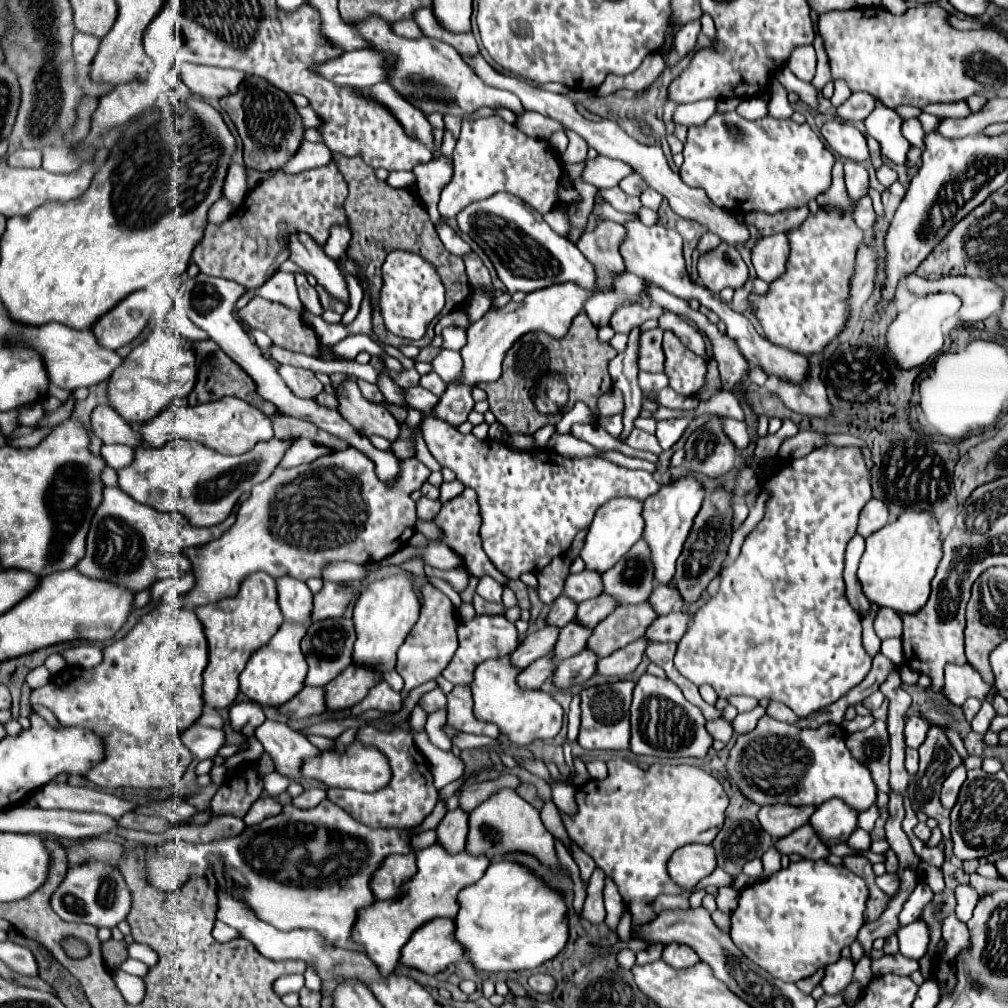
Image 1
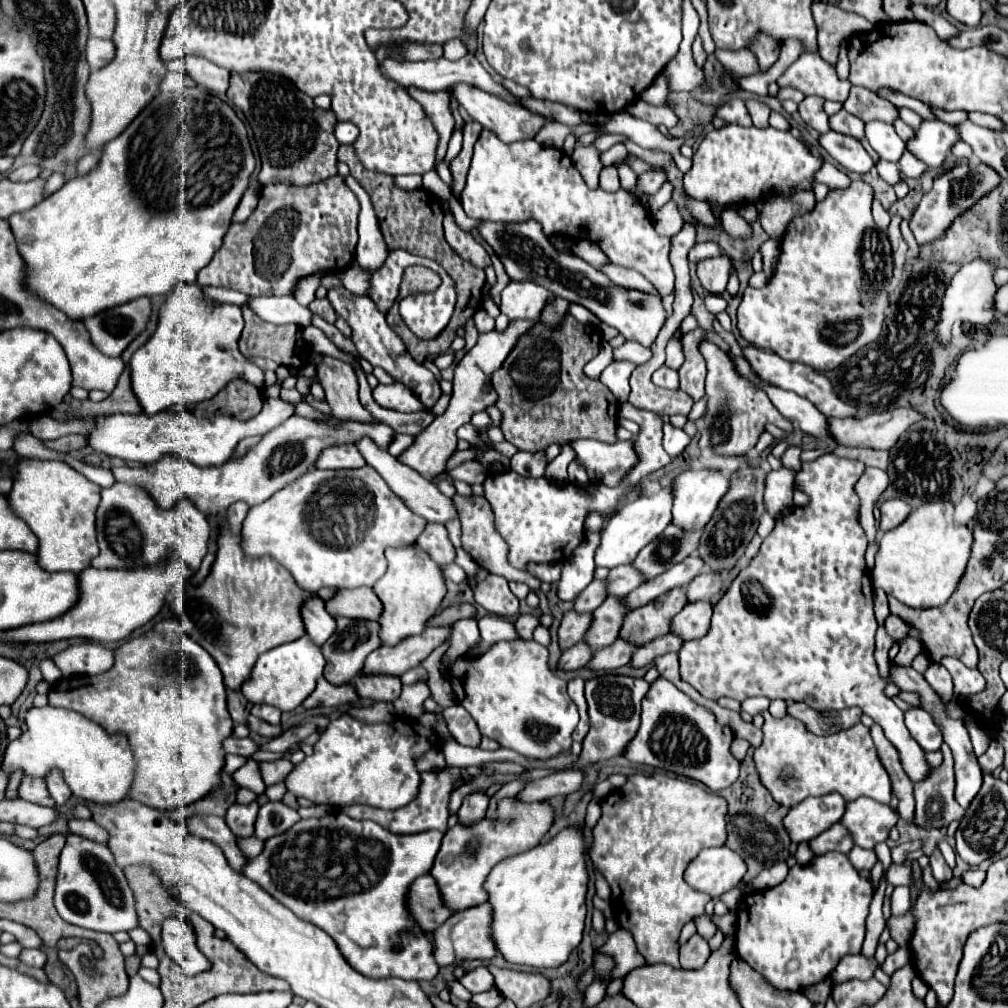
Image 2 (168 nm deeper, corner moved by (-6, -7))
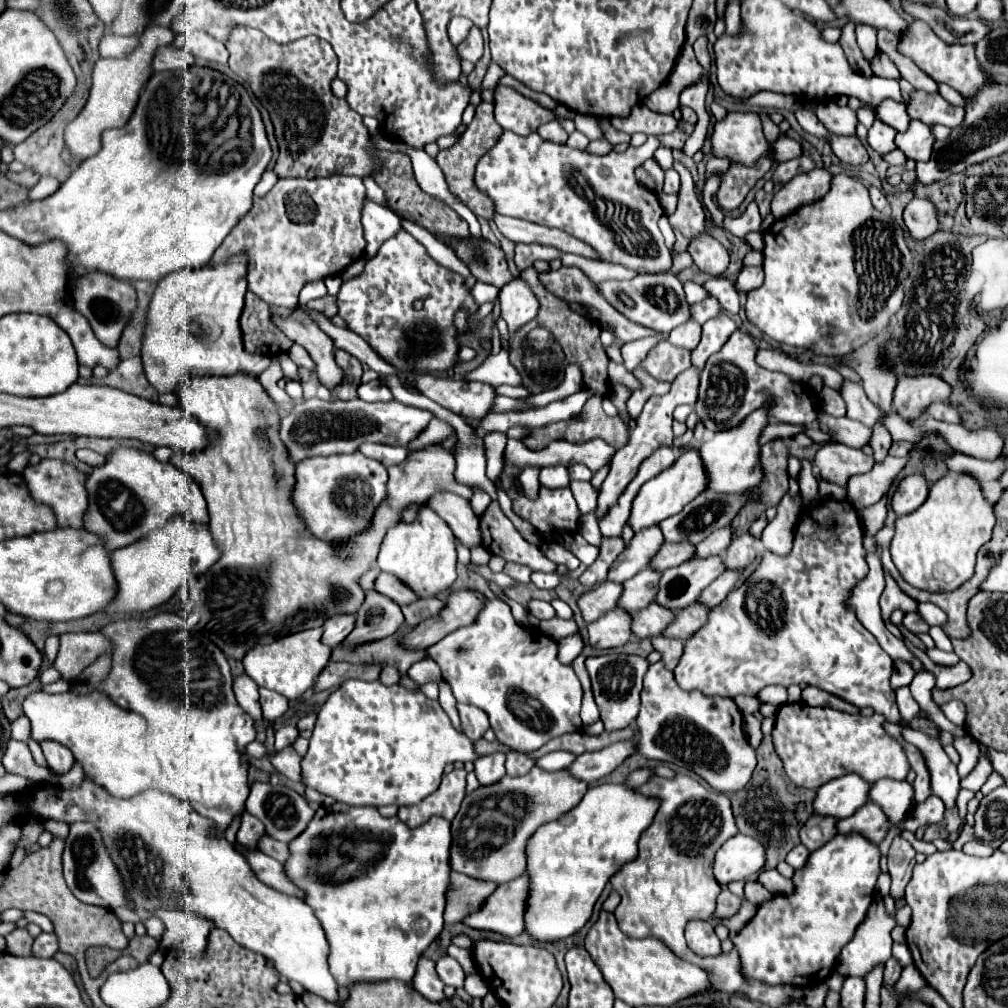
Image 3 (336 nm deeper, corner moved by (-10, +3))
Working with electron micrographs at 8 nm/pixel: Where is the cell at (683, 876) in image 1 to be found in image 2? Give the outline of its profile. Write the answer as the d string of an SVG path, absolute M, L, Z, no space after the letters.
M724 845L714 849L702 849L688 863L688 869L684 871L684 881L692 889L708 893L712 899L718 899L724 891L736 887L744 873L744 859Z

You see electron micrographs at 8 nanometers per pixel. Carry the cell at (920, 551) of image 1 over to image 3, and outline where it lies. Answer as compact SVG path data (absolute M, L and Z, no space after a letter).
M962 473L958 477L946 475L936 483L932 483L930 495L920 509L896 521L896 535L890 545L892 561L900 569L902 577L914 587L926 591L954 591L956 587L960 587L960 583L964 583L974 575L976 553L980 551L982 545L986 545L992 539L994 525L996 525L994 503L984 497L980 481L968 473Z

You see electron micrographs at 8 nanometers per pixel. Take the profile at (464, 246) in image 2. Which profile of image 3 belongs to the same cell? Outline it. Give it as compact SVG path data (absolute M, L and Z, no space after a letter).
M482 101L478 107L476 107L476 115L474 115L474 121L468 125L466 133L448 149L440 149L438 155L436 155L436 163L440 165L440 169L444 171L446 175L446 181L450 185L450 191L462 201L466 203L474 215L478 217L484 217L488 221L492 221L494 217L494 203L492 199L488 199L486 193L482 193L476 183L474 183L474 169L476 169L476 163L478 159L500 139L502 135L502 127L496 123L494 119L494 105L490 101Z

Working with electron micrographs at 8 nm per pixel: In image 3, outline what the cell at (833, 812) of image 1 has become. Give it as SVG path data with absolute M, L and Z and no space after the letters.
M880 779L870 789L870 801L884 809L892 825L900 825L914 805L914 789L908 781Z

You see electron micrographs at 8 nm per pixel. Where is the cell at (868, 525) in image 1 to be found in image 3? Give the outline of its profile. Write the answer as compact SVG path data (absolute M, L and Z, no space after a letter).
M920 473L908 475L908 477L900 479L900 483L892 495L892 509L900 517L908 515L926 501L928 491L930 491L930 485L924 475L920 475Z

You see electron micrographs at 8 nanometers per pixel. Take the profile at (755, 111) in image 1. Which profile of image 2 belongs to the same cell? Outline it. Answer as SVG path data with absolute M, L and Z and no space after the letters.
M732 97L730 101L726 101L726 103L716 111L716 117L724 119L726 123L736 123L736 125L742 125L742 127L752 127L750 113L748 113L744 101L738 99L738 97Z

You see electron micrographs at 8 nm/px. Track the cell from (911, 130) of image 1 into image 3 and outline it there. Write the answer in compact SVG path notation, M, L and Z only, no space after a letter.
M884 99L876 105L876 119L890 125L896 131L906 131L910 123L908 113L904 113L904 103L898 103L894 99Z

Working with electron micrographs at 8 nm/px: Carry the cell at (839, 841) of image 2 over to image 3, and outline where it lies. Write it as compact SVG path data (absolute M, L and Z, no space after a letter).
M866 803L854 815L838 821L838 833L860 833L874 843L880 843L890 829L890 821L876 803Z

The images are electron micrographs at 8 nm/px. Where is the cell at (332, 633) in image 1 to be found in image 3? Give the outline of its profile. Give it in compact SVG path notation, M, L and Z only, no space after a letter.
M372 589L366 593L364 607L360 607L360 611L356 613L356 627L348 635L348 641L344 641L344 645L354 647L372 639L388 637L396 633L402 623L404 615L400 611L400 605Z

